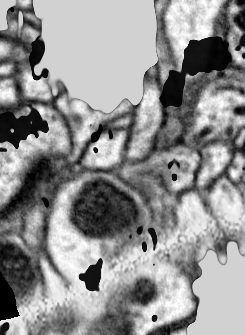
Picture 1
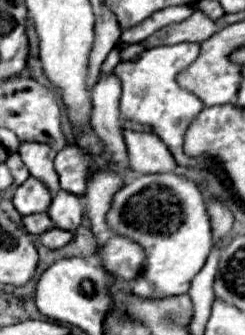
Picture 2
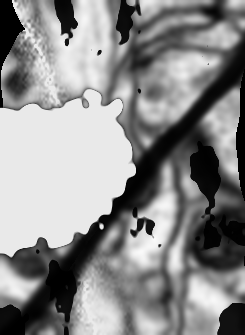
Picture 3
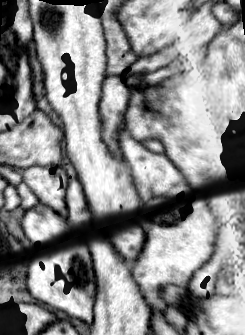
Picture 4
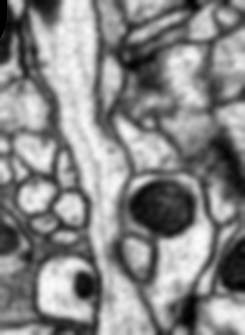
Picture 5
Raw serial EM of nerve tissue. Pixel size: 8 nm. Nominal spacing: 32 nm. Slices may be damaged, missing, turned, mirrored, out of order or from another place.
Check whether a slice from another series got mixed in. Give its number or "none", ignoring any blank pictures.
none

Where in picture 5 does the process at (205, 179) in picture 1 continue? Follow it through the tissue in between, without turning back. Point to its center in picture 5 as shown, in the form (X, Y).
(38, 150)

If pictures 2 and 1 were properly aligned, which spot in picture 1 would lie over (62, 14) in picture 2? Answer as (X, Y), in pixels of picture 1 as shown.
(192, 11)

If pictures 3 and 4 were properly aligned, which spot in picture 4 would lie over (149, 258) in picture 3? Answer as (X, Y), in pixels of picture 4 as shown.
(170, 269)

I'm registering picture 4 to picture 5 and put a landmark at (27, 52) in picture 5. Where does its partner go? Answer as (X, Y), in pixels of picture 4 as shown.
(36, 82)

